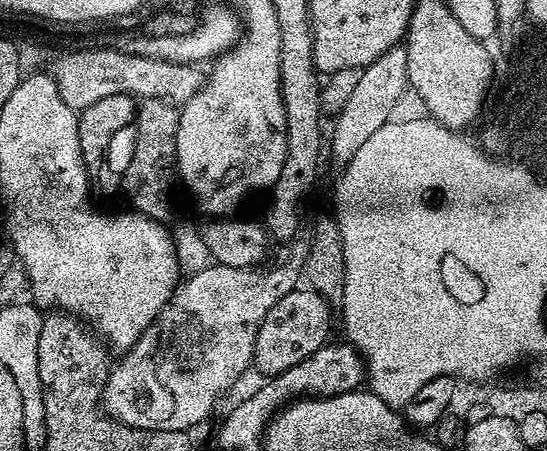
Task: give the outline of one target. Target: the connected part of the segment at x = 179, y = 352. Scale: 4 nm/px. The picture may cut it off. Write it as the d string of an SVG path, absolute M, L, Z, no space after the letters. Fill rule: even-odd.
M304 233L297 234L296 238L291 240L292 255L294 258L289 261L285 267L280 267L277 271L260 271L264 269L249 269L246 267L222 267L219 265L211 265L212 267L204 267L201 271L196 271L192 276L185 278L183 282L177 286L172 293L172 298L163 308L163 314L166 315L166 331L162 330L162 319L155 318L152 324L146 327L140 338L123 352L124 363L120 363L111 368L108 373L108 379L104 383L102 392L102 407L111 418L117 419L119 423L130 425L134 429L146 429L147 431L182 431L185 433L191 432L191 427L196 427L208 414L212 411L212 406L220 399L220 394L223 391L228 391L240 379L240 374L244 370L253 366L253 355L255 353L255 338L258 336L259 326L262 325L263 319L266 317L270 309L280 298L290 293L298 287L302 279L302 263L308 255L309 236Z

